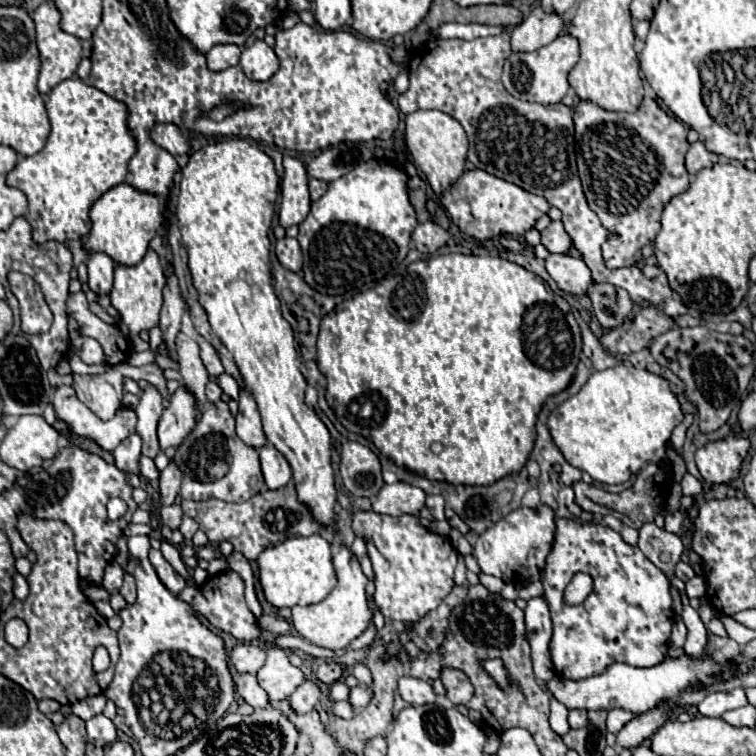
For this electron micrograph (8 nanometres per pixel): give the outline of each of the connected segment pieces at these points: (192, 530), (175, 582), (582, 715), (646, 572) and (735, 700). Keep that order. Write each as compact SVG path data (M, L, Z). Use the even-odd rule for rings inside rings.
M186 515L183 516L179 530L186 542L190 542L192 540L194 534L197 532L198 529L199 525L196 523L196 521Z
M150 549L148 559L150 559L150 563L154 565L160 581L162 581L174 595L178 595L178 593L186 587L186 579L174 571L174 567L162 557L162 553L160 553L158 549Z
M570 709L568 713L568 723L572 729L580 729L582 725L586 725L586 711L584 709Z
M556 519L554 545L546 557L544 569L544 597L550 605L552 615L552 639L548 645L554 669L560 677L580 681L592 675L604 673L612 663L626 663L632 667L654 667L664 661L668 653L668 639L672 629L672 599L670 583L666 575L638 549L628 545L620 533L606 525L580 523L574 519ZM576 571L592 573L594 591L592 595L576 607L564 605L562 595Z
M736 687L732 691L710 691L698 705L698 711L706 717L722 717L726 711L744 707L746 703L748 699L742 687Z

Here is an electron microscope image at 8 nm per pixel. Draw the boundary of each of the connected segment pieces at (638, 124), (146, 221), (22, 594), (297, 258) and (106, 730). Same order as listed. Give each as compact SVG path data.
M650 97L642 101L636 113L614 113L582 101L574 109L574 125L576 141L586 163L580 167L580 179L588 205L600 215L606 229L618 233L618 239L602 245L604 265L608 269L632 267L642 259L642 247L654 243L660 231L662 209L674 195L684 193L690 185L684 167L688 127L668 115Z
M120 183L108 189L90 211L92 229L84 241L88 251L102 251L118 265L136 265L148 251L150 239L162 227L162 201L158 195L138 191L130 183Z
M20 573L14 575L14 595L20 601L24 601L28 597L28 583L26 583L26 579Z
M284 237L276 243L276 255L280 259L280 263L290 269L290 271L300 271L302 267L302 251L300 251L300 243L294 237Z
M102 713L94 715L92 719L88 719L86 721L86 729L88 729L88 741L94 743L96 747L106 747L106 745L116 741L114 723L108 717L104 717Z

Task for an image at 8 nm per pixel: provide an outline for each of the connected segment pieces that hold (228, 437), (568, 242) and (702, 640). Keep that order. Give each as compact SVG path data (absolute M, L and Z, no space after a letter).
M224 401L208 405L206 413L202 413L192 433L176 449L174 461L178 461L182 473L188 475L182 479L180 495L190 501L222 499L228 503L242 503L250 499L254 493L266 489L258 461L258 451L238 439L234 431L234 415L230 413Z
M552 221L542 231L542 245L550 253L566 253L572 247L572 237L565 231L562 221Z
M672 579L672 585L676 585L678 591L680 591L680 597L682 597L682 619L686 623L686 627L688 627L688 639L684 643L684 653L688 657L700 659L704 655L704 651L706 651L706 641L708 641L706 633L708 631L706 631L704 623L700 621L696 609L692 609L692 605L690 605L686 593L684 593L684 583L680 579Z

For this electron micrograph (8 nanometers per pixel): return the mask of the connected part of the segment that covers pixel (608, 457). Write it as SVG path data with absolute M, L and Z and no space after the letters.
M618 363L616 367L596 371L576 395L558 405L548 417L548 429L570 465L586 471L598 483L626 483L634 473L658 457L668 443L672 429L682 419L684 413L680 403L664 377L646 369L636 369L630 363Z

